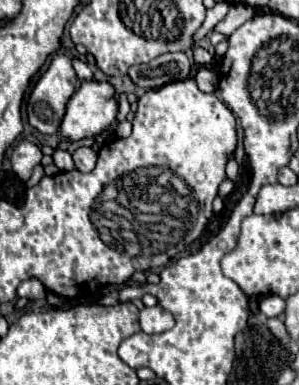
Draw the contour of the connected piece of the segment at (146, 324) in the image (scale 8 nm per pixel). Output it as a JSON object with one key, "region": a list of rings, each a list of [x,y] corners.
{"region":[[[161,305],[145,307],[139,315],[139,321],[141,321],[141,331],[145,333],[163,333],[175,325],[173,315],[165,311]]]}

